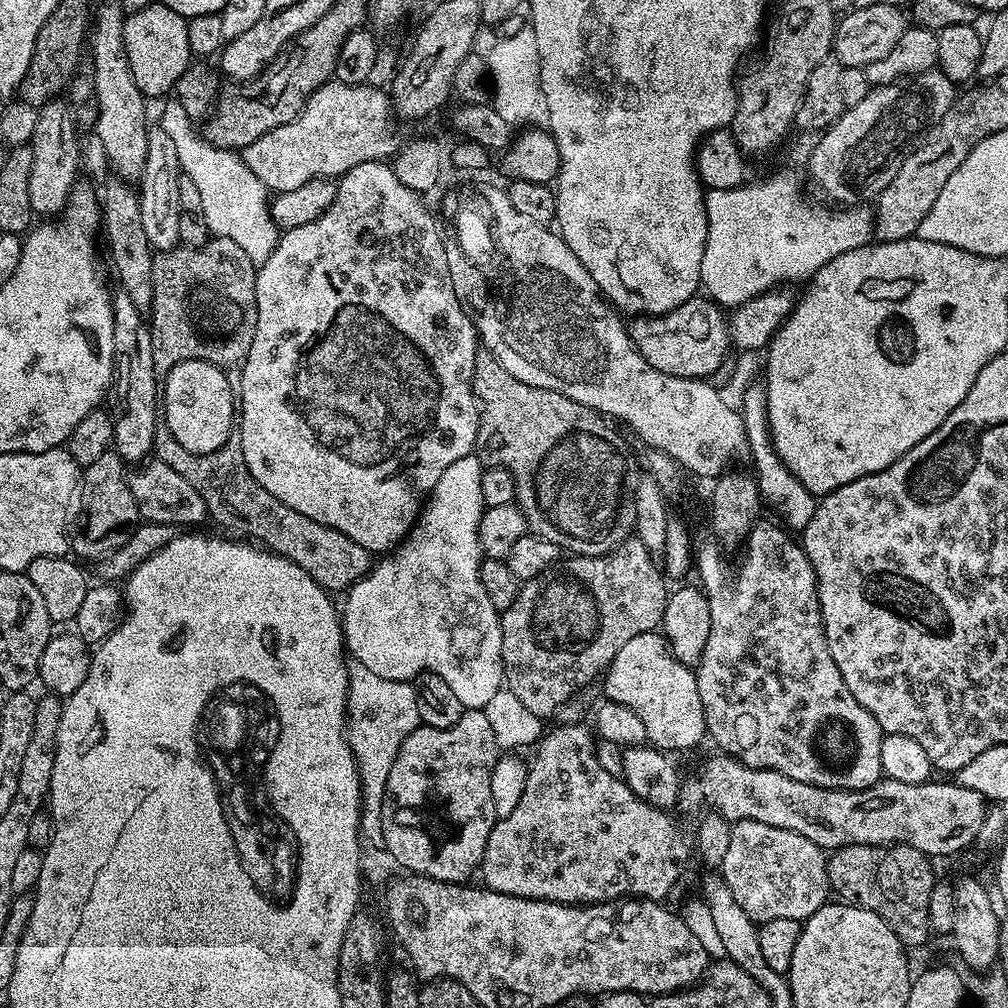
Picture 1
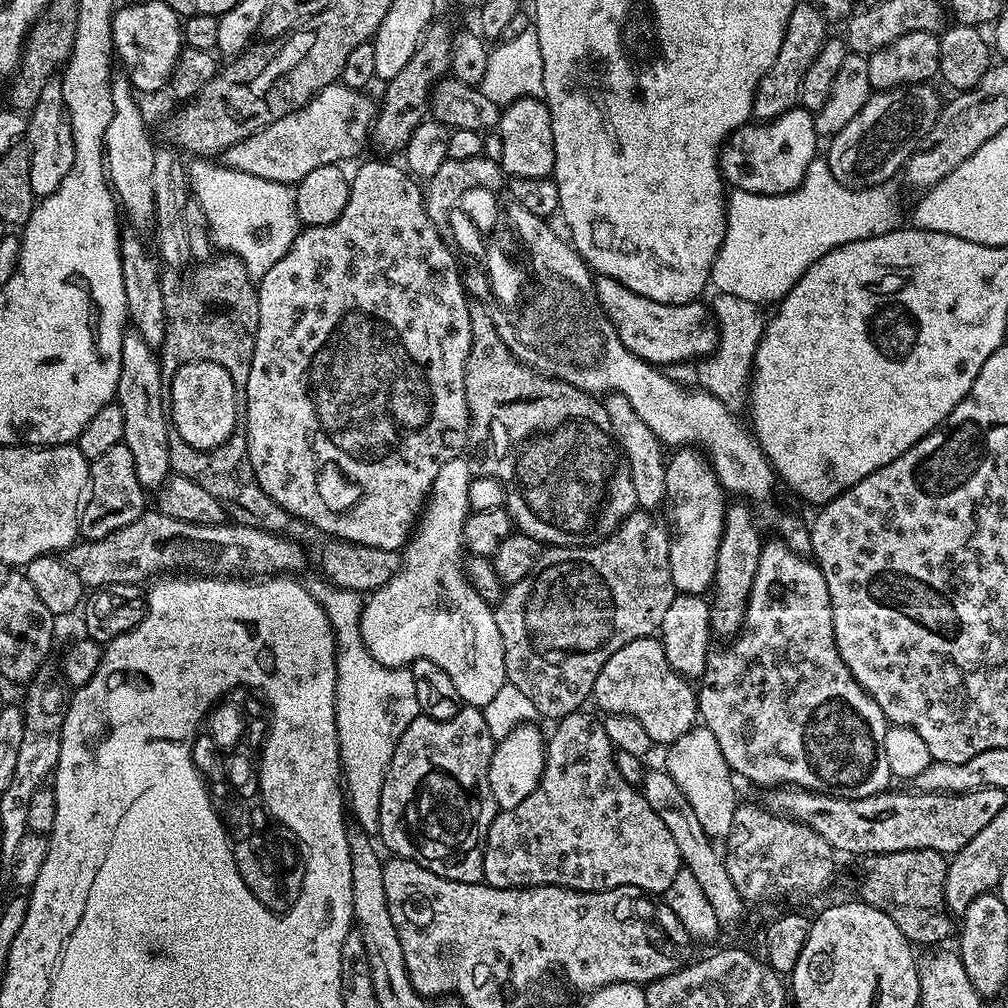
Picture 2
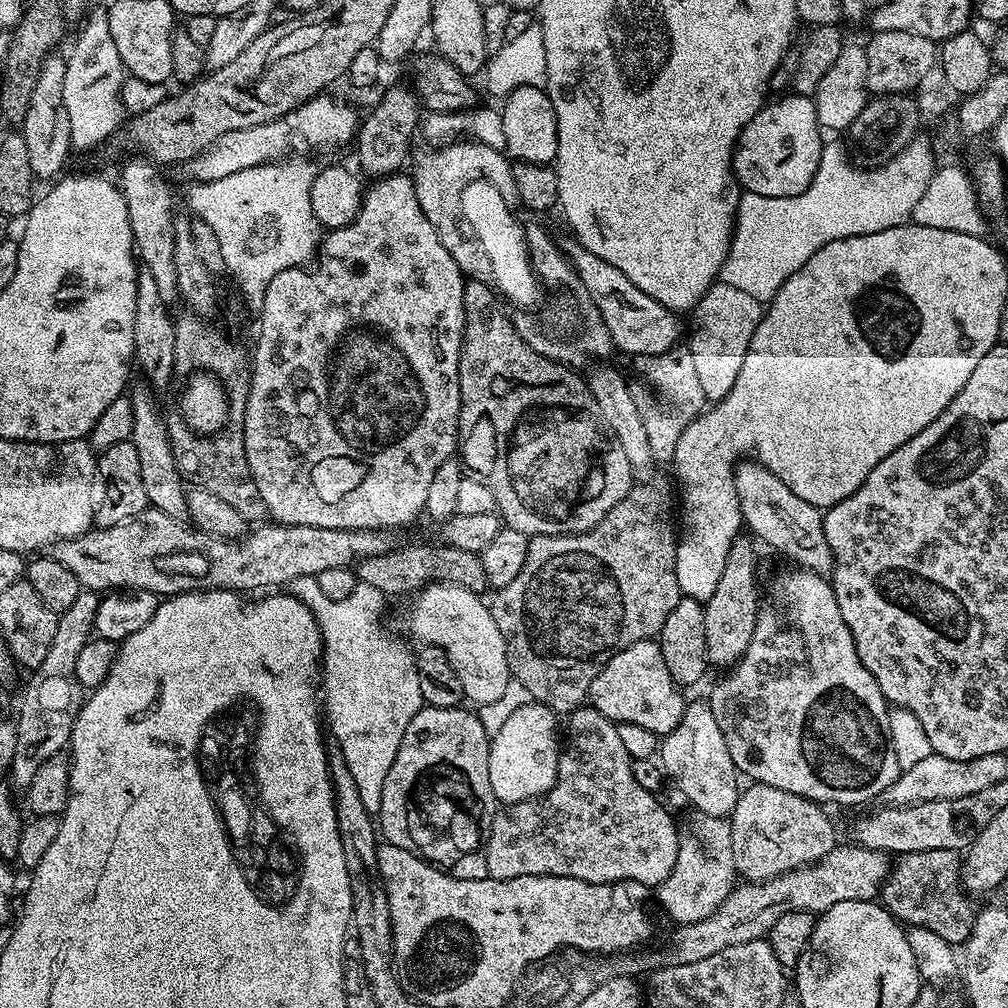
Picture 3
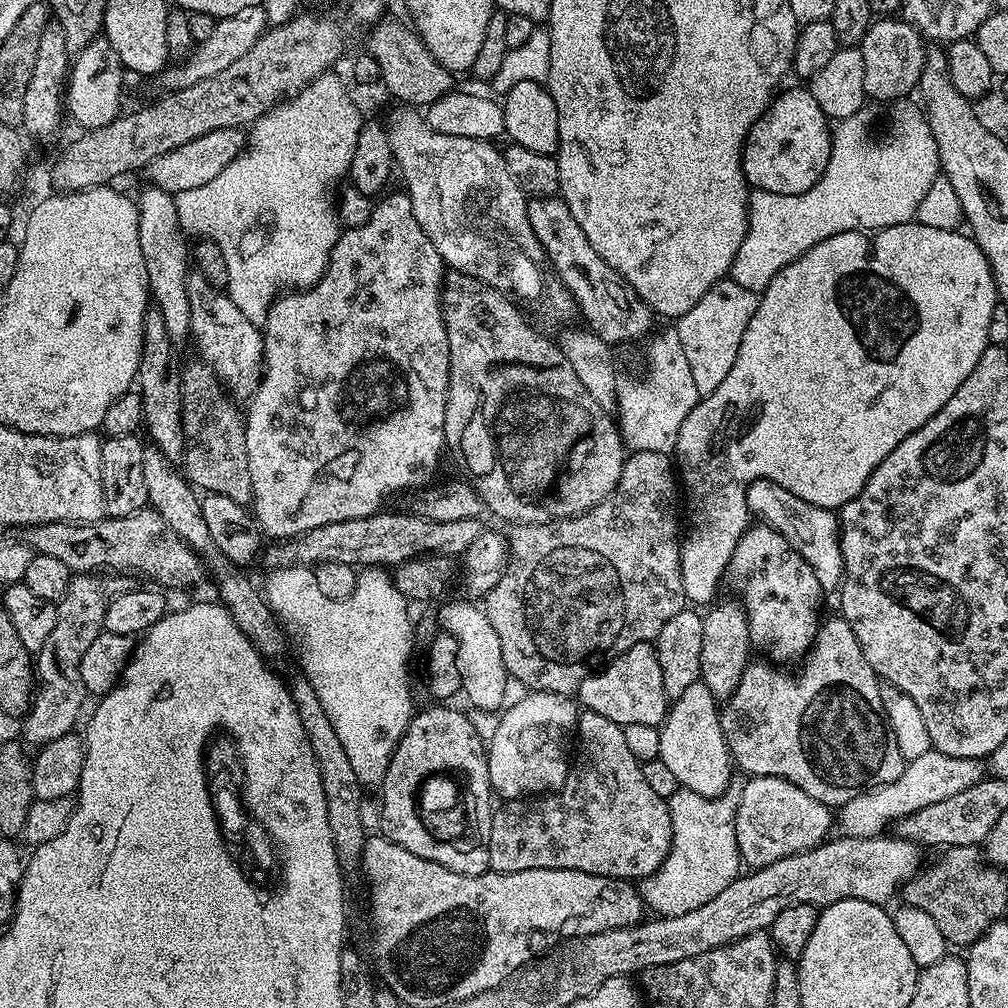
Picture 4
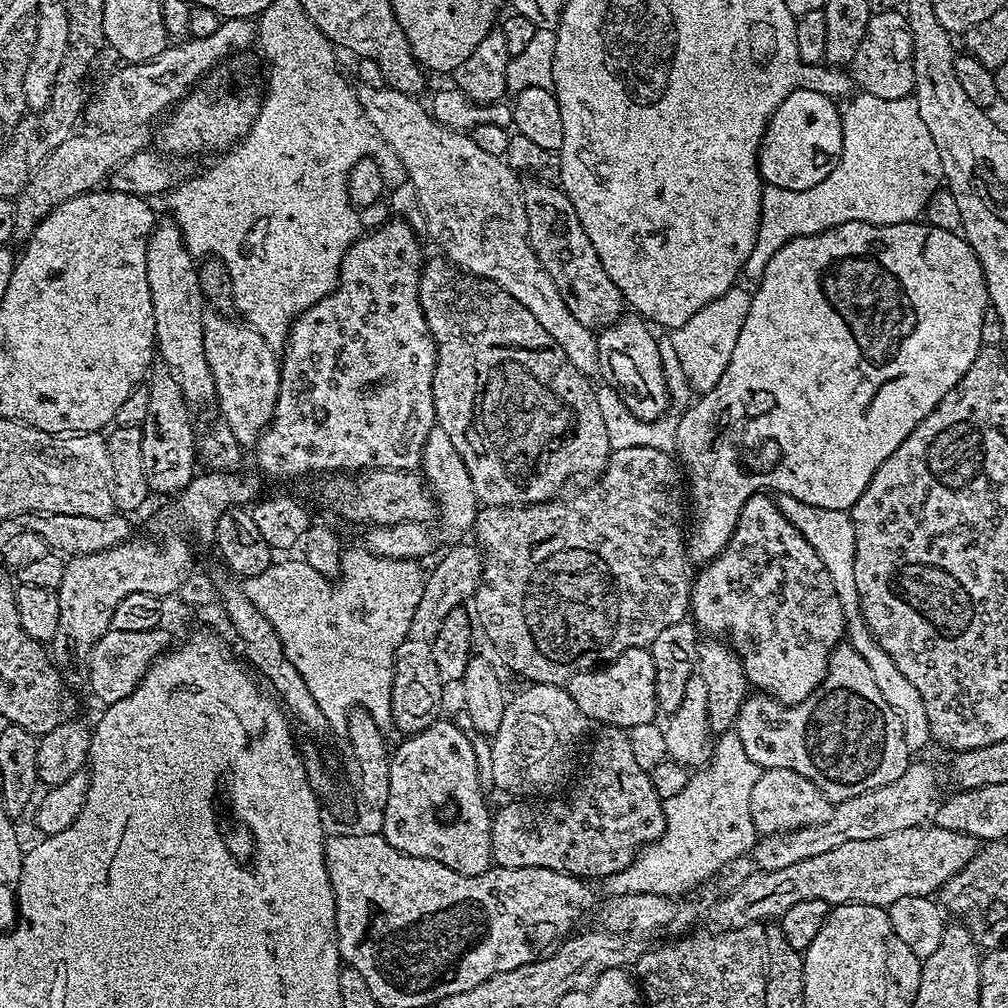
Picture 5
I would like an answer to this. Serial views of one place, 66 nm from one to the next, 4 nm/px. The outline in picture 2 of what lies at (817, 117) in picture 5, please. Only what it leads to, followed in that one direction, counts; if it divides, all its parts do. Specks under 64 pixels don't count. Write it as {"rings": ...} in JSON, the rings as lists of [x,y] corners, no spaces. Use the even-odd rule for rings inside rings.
{"rings":[[[794,106],[770,122],[749,122],[733,132],[720,147],[720,174],[725,185],[763,196],[781,196],[799,188],[810,162],[818,156],[813,117],[807,108]]]}

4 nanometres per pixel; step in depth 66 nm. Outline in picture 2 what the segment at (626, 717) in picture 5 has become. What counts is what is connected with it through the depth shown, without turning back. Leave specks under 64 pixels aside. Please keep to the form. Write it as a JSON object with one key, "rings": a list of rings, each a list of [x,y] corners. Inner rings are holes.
{"rings":[[[647,636],[622,646],[618,654],[610,654],[610,662],[606,662],[602,670],[598,670],[591,699],[594,704],[596,700],[601,713],[630,714],[638,718],[638,722],[642,722],[642,727],[646,729],[646,734],[650,734],[653,745],[667,746],[682,738],[682,734],[686,734],[691,728],[697,727],[698,692],[693,685],[691,688],[688,684],[691,683],[685,677],[679,676],[670,666],[670,662],[666,662],[666,650],[660,645],[659,639],[656,636]]]}

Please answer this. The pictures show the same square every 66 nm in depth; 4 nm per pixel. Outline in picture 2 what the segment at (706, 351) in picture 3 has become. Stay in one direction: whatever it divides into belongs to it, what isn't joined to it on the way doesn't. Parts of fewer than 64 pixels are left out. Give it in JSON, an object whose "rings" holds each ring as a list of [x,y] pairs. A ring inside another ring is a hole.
{"rings":[[[717,293],[710,302],[713,316],[716,319],[717,342],[711,356],[705,357],[697,365],[697,385],[719,400],[730,402],[738,395],[742,388],[747,387],[751,377],[752,361],[755,360],[757,344],[764,333],[766,316],[763,316],[761,307],[744,298],[735,298],[733,295]]]}

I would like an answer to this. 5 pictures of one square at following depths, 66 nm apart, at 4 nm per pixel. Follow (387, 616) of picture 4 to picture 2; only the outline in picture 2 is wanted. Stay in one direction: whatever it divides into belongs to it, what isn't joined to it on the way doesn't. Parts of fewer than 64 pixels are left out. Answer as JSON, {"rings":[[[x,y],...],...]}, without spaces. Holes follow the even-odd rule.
{"rings":[[[323,578],[307,581],[306,587],[308,593],[322,606],[322,610],[326,610],[326,618],[330,618],[330,626],[336,635],[336,729],[340,747],[342,784],[346,789],[346,804],[351,813],[353,810],[356,814],[355,821],[358,826],[367,836],[376,838],[380,834],[382,782],[386,782],[386,770],[394,758],[394,750],[402,734],[406,734],[406,726],[410,726],[410,722],[414,722],[414,718],[421,715],[418,694],[414,690],[414,678],[407,667],[382,666],[366,650],[360,633],[361,593],[338,588]]]}

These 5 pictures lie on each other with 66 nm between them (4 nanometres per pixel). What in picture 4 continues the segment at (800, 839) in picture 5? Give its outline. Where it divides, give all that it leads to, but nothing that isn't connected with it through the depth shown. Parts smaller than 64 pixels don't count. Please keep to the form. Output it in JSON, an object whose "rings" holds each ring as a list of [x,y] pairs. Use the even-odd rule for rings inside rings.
{"rings":[[[935,750],[921,754],[905,763],[902,774],[898,774],[894,782],[868,788],[860,792],[858,798],[850,798],[850,802],[839,805],[834,812],[835,835],[846,838],[885,835],[902,818],[918,810],[926,810],[926,806],[934,806],[934,802],[954,798],[954,794],[962,794],[962,790],[970,790],[970,786],[985,779],[985,776],[986,764],[983,759],[954,758]]]}

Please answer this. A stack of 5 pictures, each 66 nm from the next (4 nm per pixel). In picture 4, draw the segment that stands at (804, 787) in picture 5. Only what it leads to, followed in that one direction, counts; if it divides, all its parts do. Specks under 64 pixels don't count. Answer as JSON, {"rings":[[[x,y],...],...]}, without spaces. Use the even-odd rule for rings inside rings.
{"rings":[[[753,776],[745,781],[736,801],[736,845],[749,869],[765,868],[829,839],[834,828],[834,812],[829,805],[810,798],[806,790],[786,778]]]}

